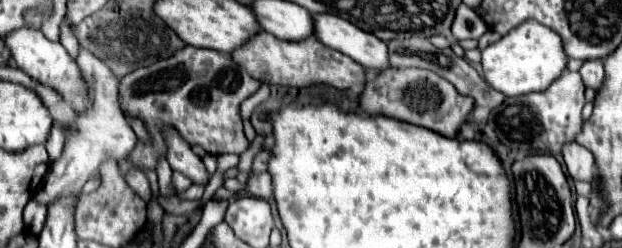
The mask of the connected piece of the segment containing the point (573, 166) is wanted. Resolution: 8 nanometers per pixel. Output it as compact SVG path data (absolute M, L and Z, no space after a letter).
M567 142L563 150L563 160L567 164L569 174L575 180L591 180L593 178L593 154L577 142Z

